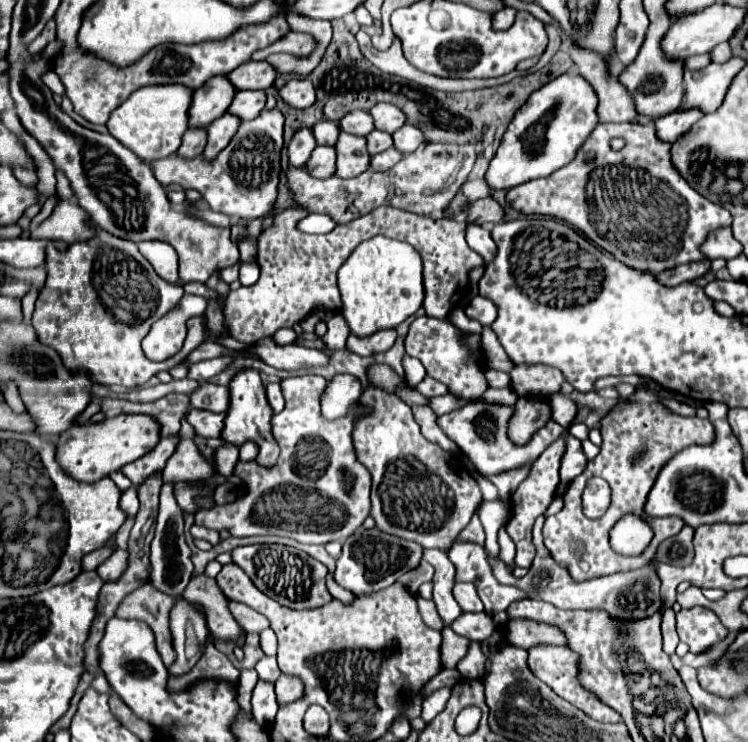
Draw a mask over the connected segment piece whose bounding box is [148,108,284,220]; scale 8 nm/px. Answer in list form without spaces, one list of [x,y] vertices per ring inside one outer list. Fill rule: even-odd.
[[[262,110],[262,114],[250,122],[242,122],[232,142],[214,158],[206,160],[198,158],[182,158],[172,154],[162,160],[148,162],[152,166],[154,178],[162,184],[178,184],[184,190],[198,190],[208,206],[226,216],[238,216],[242,220],[262,218],[274,208],[278,198],[278,182],[280,182],[280,156],[284,146],[284,114],[274,110]]]

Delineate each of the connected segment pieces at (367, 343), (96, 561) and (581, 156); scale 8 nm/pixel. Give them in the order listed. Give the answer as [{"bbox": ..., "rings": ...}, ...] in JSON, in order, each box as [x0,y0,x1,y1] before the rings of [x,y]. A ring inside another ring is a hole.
[{"bbox":[348,330,396,356],"rings":[[[380,330],[372,336],[366,336],[366,338],[358,338],[354,334],[348,336],[348,350],[360,354],[360,356],[374,356],[378,352],[386,352],[392,348],[396,340],[396,330]]]},{"bbox":[82,546,116,570],"rings":[[[102,546],[102,548],[86,554],[86,556],[82,558],[82,568],[84,568],[84,570],[96,570],[114,550],[116,550],[116,546]]]},{"bbox":[506,122,732,274],"rings":[[[636,122],[598,124],[588,142],[578,150],[576,158],[570,164],[566,164],[564,168],[556,170],[546,178],[536,178],[516,188],[510,188],[506,202],[522,214],[562,218],[564,222],[572,224],[576,230],[586,234],[594,244],[610,252],[616,260],[626,262],[628,266],[638,270],[650,270],[654,274],[664,272],[678,264],[704,260],[706,256],[700,252],[700,246],[704,244],[710,230],[732,224],[732,216],[728,210],[700,196],[678,174],[670,158],[670,144],[658,140],[654,124]],[[616,136],[622,136],[626,140],[626,146],[620,152],[614,152],[608,146],[610,140]]]}]

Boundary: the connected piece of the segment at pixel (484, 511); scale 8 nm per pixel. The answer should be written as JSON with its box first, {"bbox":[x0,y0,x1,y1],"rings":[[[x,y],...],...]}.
{"bbox":[480,500,508,558],"rings":[[[492,500],[492,502],[482,502],[480,504],[480,520],[484,524],[486,530],[486,552],[490,558],[498,558],[500,556],[500,544],[498,544],[498,530],[502,528],[502,524],[506,522],[506,514],[508,508],[502,500]]]}

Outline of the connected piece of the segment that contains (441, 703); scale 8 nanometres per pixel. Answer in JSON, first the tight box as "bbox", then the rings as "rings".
{"bbox":[422,687,451,722],"rings":[[[442,687],[438,690],[434,690],[422,704],[422,720],[424,722],[430,722],[433,720],[442,710],[444,710],[448,699],[451,696],[451,687]]]}

